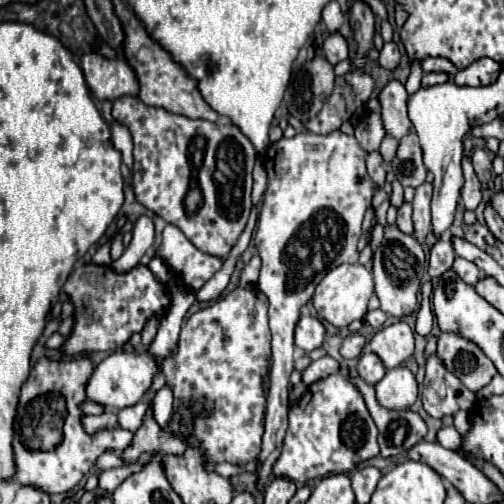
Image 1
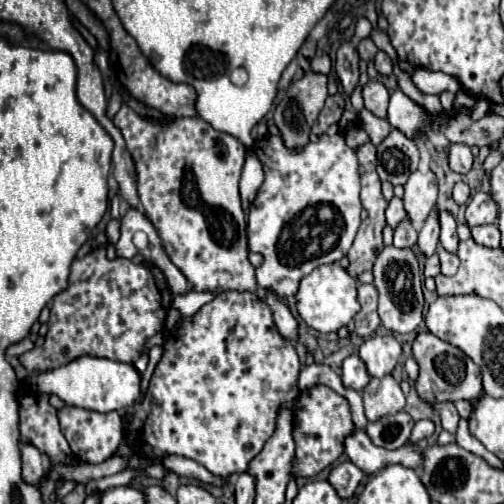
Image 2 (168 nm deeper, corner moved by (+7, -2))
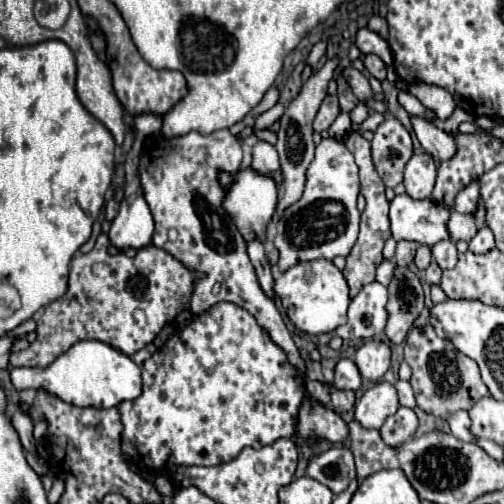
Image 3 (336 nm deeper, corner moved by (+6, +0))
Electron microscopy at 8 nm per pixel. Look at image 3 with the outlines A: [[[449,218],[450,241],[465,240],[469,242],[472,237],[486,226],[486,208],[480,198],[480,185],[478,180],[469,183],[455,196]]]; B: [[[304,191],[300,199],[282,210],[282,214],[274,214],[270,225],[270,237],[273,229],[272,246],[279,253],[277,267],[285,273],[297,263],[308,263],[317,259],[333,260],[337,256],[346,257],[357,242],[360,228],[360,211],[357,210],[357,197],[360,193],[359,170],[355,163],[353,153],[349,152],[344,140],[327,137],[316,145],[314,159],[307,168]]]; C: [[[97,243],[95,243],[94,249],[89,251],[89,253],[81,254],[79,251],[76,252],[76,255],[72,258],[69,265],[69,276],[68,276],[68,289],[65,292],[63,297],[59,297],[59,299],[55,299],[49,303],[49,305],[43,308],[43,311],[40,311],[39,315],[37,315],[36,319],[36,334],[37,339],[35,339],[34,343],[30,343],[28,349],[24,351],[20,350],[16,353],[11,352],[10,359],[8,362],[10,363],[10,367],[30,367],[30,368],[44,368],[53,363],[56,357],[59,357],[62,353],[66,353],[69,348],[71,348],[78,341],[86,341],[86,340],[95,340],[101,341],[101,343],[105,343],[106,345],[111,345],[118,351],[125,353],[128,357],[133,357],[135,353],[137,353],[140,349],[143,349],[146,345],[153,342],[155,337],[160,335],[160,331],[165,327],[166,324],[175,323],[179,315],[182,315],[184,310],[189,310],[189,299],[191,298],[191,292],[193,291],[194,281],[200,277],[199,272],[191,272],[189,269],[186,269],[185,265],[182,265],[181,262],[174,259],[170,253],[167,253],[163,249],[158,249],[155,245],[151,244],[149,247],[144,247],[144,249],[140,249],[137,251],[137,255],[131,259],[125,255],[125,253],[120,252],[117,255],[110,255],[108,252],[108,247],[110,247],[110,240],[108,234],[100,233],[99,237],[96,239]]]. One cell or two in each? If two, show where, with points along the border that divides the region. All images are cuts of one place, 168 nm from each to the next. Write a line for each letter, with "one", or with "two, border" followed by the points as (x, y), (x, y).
A: two, border (479, 197), (476, 207), (470, 213), (452, 210)
B: one
C: one

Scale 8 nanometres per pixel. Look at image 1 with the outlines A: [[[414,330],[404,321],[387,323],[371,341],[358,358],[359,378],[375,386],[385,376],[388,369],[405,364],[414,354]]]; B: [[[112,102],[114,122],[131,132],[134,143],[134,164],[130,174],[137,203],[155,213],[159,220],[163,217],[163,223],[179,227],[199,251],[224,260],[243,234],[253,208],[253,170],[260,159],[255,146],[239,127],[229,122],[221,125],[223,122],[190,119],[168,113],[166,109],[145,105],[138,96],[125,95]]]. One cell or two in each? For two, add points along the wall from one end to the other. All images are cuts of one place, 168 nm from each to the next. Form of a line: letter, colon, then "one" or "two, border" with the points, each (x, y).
A: two, border (367, 350), (372, 351), (386, 369)
B: one

